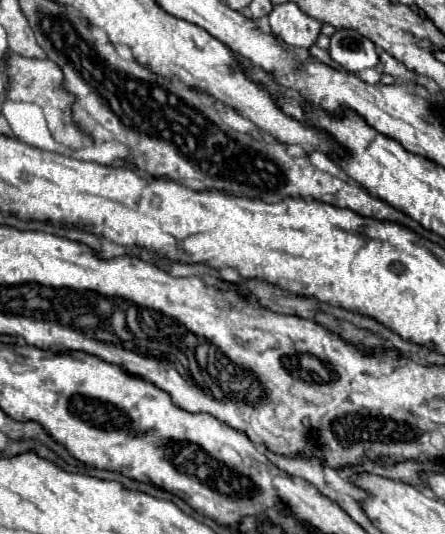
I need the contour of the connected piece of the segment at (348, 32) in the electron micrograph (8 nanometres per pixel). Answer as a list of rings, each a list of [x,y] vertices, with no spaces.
[[[351,28],[335,30],[335,34],[331,36],[329,54],[337,64],[341,64],[349,72],[361,72],[365,68],[375,68],[375,64],[379,62],[373,42]]]

